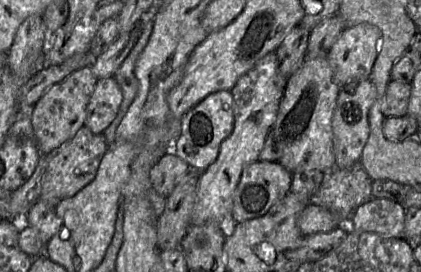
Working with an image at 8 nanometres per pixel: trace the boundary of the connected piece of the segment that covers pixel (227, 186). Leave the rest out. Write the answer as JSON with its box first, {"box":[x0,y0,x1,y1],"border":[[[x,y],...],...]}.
{"box":[191,51,286,238],"border":[[[272,51],[242,75],[230,90],[234,100],[234,127],[231,134],[221,143],[215,162],[200,172],[191,225],[215,222],[225,238],[233,234],[237,223],[232,216],[233,194],[243,169],[259,160],[265,139],[275,124],[286,81],[279,72],[276,51]]]}

